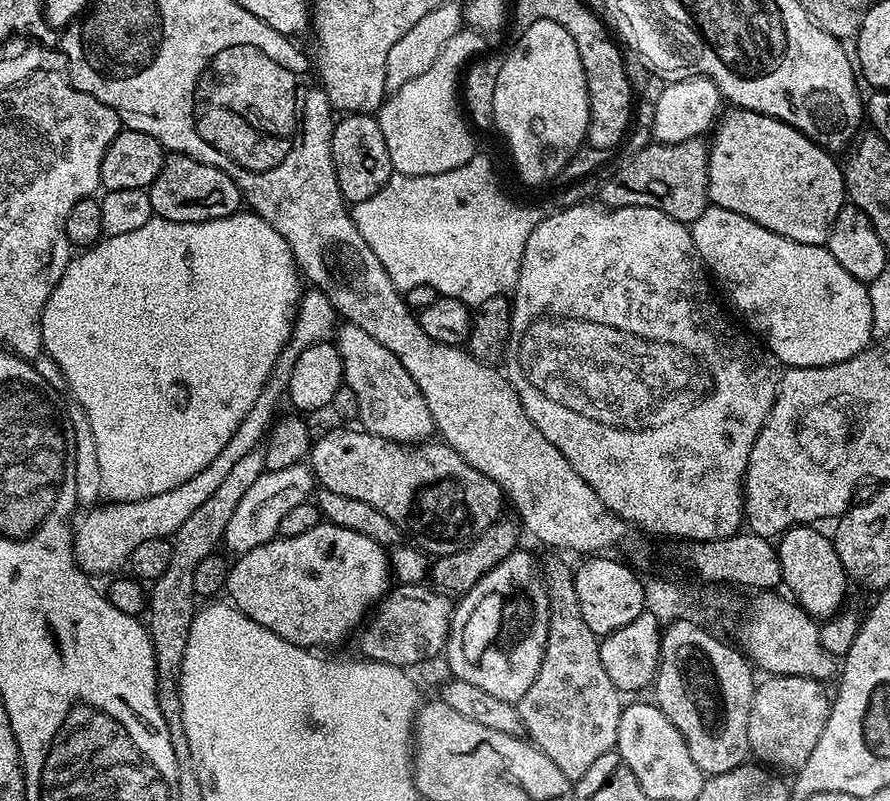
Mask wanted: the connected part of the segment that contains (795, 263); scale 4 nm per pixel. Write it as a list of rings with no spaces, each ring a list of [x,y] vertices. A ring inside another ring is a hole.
[[[715,206],[708,207],[690,225],[690,231],[696,253],[704,261],[711,279],[724,287],[737,314],[749,324],[747,327],[763,341],[768,351],[775,354],[781,365],[789,368],[830,366],[854,358],[854,354],[873,343],[868,284],[846,274],[827,246],[782,238],[782,234],[758,226],[758,222],[750,222],[750,218],[742,214],[734,214],[734,210]]]

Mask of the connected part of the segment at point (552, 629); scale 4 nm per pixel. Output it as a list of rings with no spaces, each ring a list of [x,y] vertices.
[[[552,564],[543,573],[544,584],[548,587],[548,601],[550,602],[550,618],[548,619],[548,637],[546,638],[546,650],[542,658],[542,666],[538,666],[538,678],[530,682],[530,690],[522,694],[522,698],[516,701],[515,706],[520,715],[521,729],[526,733],[527,739],[566,774],[570,781],[578,781],[586,770],[602,754],[613,751],[618,738],[618,722],[622,711],[622,694],[610,682],[606,675],[606,669],[602,667],[600,657],[600,640],[586,626],[586,618],[582,618],[582,606],[578,606],[578,594],[576,593],[576,577],[571,567],[564,564]]]

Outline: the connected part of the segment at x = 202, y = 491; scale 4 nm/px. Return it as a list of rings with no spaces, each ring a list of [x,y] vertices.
[[[315,290],[305,291],[296,302],[296,317],[292,323],[290,338],[286,338],[286,346],[282,346],[282,351],[278,353],[278,358],[266,378],[266,386],[262,394],[258,394],[258,402],[254,402],[246,418],[242,418],[233,437],[222,447],[218,456],[189,481],[182,482],[180,486],[165,493],[154,494],[153,497],[140,501],[104,502],[99,506],[89,507],[85,511],[88,513],[81,520],[79,517],[72,533],[72,552],[79,568],[92,578],[97,578],[96,576],[102,575],[103,572],[116,574],[127,565],[134,546],[147,542],[150,538],[174,537],[186,518],[189,518],[202,502],[213,497],[214,490],[225,481],[237,461],[267,437],[268,429],[272,427],[278,414],[276,407],[279,406],[280,400],[282,404],[282,394],[288,391],[290,374],[294,374],[294,362],[298,362],[302,350],[331,341],[337,327],[336,307],[332,305],[330,298]]]

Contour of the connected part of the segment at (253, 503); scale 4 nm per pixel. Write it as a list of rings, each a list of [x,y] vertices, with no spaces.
[[[307,463],[286,466],[286,470],[264,471],[246,490],[246,494],[231,515],[222,541],[223,547],[228,547],[232,554],[243,554],[277,539],[282,517],[294,506],[309,503],[313,492],[314,477]]]

